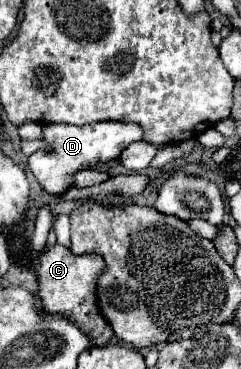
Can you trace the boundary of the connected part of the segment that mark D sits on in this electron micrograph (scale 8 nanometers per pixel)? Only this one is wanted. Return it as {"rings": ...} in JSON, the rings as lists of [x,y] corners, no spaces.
{"rings":[[[96,122],[96,124],[84,124],[84,126],[70,126],[70,124],[44,124],[44,140],[50,142],[52,152],[38,150],[28,156],[28,166],[32,174],[38,178],[38,182],[44,186],[44,190],[54,197],[56,194],[64,194],[72,184],[72,174],[96,164],[100,158],[104,162],[110,162],[120,156],[120,152],[134,140],[142,140],[144,130],[140,124],[128,124],[128,122]]]}

